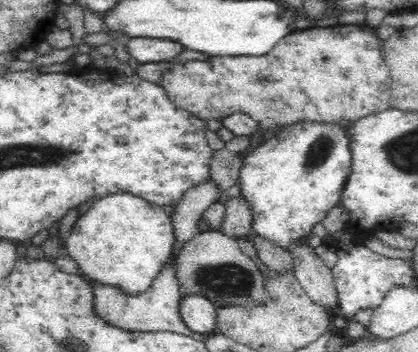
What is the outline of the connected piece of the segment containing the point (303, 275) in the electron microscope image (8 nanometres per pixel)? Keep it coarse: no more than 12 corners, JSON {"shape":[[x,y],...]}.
{"shape":[[308,237],[287,244],[293,271],[313,301],[338,313],[329,267]]}

